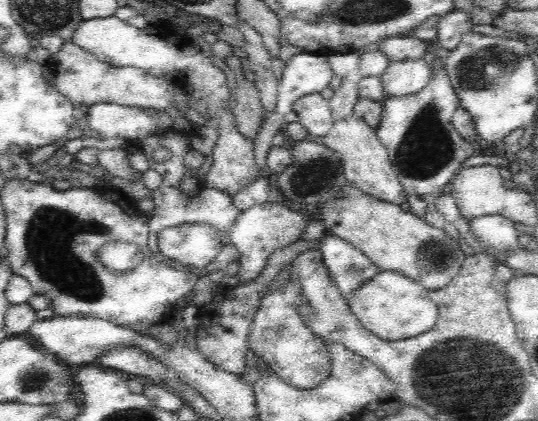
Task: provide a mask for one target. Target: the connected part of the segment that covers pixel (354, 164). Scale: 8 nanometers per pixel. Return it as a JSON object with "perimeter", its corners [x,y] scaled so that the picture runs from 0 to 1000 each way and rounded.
{"perimeter":[[[651,273],[647,283],[623,287],[615,309],[597,328],[580,328],[617,354],[636,382],[638,416],[652,449],[680,458],[697,473],[742,489],[757,477],[757,461],[730,406],[721,380],[721,363],[701,328],[701,316],[675,283]]]}

